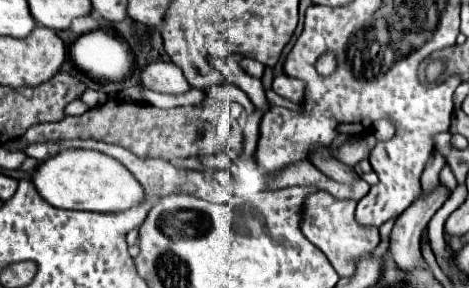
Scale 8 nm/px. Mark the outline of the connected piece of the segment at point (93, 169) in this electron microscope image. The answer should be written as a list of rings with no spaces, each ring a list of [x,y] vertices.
[[[65,149],[43,163],[31,173],[29,181],[33,181],[41,199],[57,209],[81,209],[81,211],[97,211],[97,213],[119,213],[135,203],[139,203],[145,193],[135,177],[115,159],[85,149]]]

